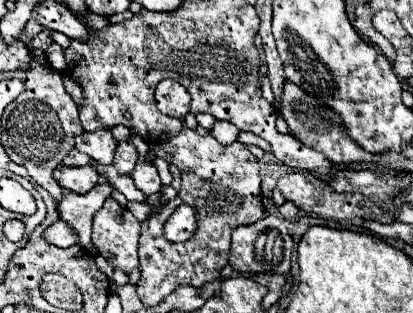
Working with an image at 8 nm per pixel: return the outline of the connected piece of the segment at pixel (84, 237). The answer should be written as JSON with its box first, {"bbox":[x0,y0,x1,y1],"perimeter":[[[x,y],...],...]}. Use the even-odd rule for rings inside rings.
{"bbox":[59,182,113,248],"perimeter":[[[109,182],[97,184],[91,192],[83,194],[83,196],[75,196],[73,192],[65,194],[59,210],[61,210],[61,218],[77,230],[79,234],[79,244],[83,248],[91,248],[91,224],[93,224],[93,216],[95,212],[103,206],[103,202],[111,196],[113,186]]]}

